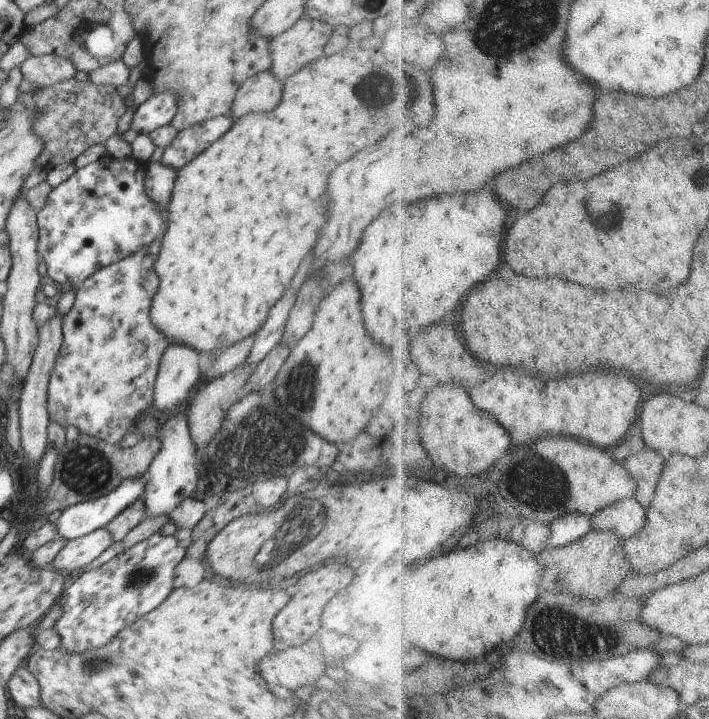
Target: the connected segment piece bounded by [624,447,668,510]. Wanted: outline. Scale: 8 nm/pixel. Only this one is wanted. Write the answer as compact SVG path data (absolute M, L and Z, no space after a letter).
M647 447L640 454L632 455L624 462L625 467L639 481L637 499L649 510L657 495L668 455Z

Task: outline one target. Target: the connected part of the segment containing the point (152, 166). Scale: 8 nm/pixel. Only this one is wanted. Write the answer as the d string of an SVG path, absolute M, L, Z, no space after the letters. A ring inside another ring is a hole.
M147 161L144 165L146 168L145 193L161 209L166 209L172 198L173 184L178 170L160 161Z

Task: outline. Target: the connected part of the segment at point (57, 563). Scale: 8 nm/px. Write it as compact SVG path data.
M106 527L96 529L90 534L69 540L50 567L66 574L83 569L94 562L113 542Z

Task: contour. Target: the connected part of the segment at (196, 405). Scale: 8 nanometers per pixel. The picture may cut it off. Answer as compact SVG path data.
M242 363L234 370L222 373L216 380L210 381L207 385L199 386L194 399L190 400L190 404L186 409L189 420L189 429L197 446L197 456L212 440L213 434L220 430L227 410L240 398L244 392L244 386L247 385L251 374L254 374L256 368L249 367Z

